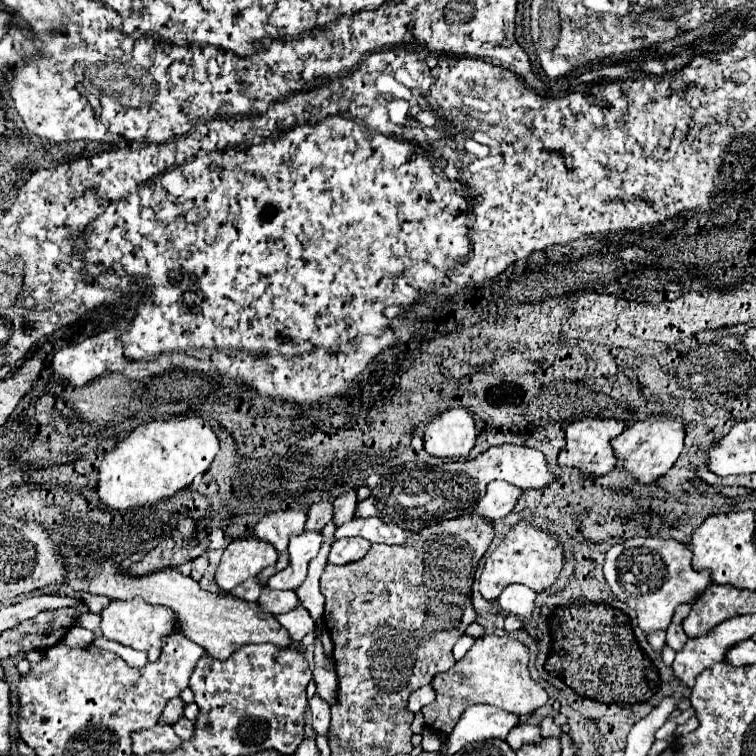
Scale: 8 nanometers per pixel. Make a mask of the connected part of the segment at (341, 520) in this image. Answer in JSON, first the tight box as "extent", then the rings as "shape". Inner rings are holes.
{"extent":[333,490,357,526],"shape":[[[349,490],[349,492],[343,492],[335,502],[335,514],[333,514],[333,522],[339,526],[339,524],[345,524],[347,520],[353,518],[353,512],[355,512],[355,506],[357,506],[357,492],[355,490]]]}

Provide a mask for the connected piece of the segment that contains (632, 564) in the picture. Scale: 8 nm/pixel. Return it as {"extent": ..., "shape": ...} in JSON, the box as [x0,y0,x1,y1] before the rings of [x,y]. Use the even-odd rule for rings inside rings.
{"extent":[603,538,711,634],"shape":[[[631,538],[613,546],[605,556],[603,572],[613,594],[637,612],[639,628],[647,634],[667,630],[675,608],[691,602],[711,582],[709,572],[691,568],[691,550],[687,544],[663,538]]]}

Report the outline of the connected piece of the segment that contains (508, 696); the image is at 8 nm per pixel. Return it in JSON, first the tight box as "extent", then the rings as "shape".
{"extent":[423,636,547,734],"shape":[[[481,636],[475,640],[473,648],[465,654],[463,660],[455,662],[455,666],[447,672],[441,672],[433,678],[433,688],[437,698],[433,704],[423,708],[423,716],[427,726],[437,732],[449,734],[459,716],[471,704],[489,704],[501,710],[513,712],[517,716],[525,716],[535,712],[547,702],[547,692],[541,684],[537,684],[529,674],[529,648],[519,640],[509,636]]]}

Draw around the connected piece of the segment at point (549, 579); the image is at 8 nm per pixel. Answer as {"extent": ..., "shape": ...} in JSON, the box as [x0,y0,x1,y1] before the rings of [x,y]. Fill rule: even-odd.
{"extent":[479,520,565,598],"shape":[[[519,520],[505,536],[505,540],[495,548],[495,552],[485,562],[485,568],[479,578],[479,590],[483,598],[499,598],[505,586],[509,584],[525,584],[531,590],[545,592],[555,584],[559,572],[563,570],[565,556],[559,538],[547,530],[541,530],[527,520]]]}

